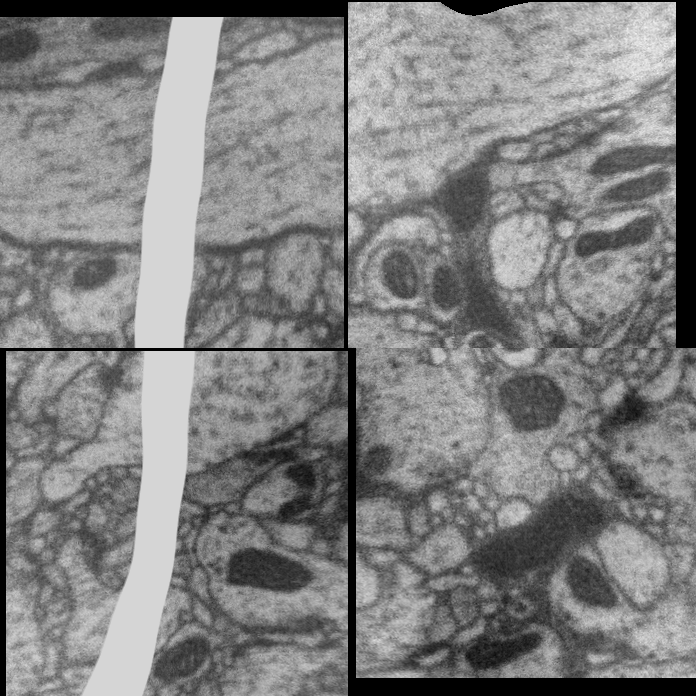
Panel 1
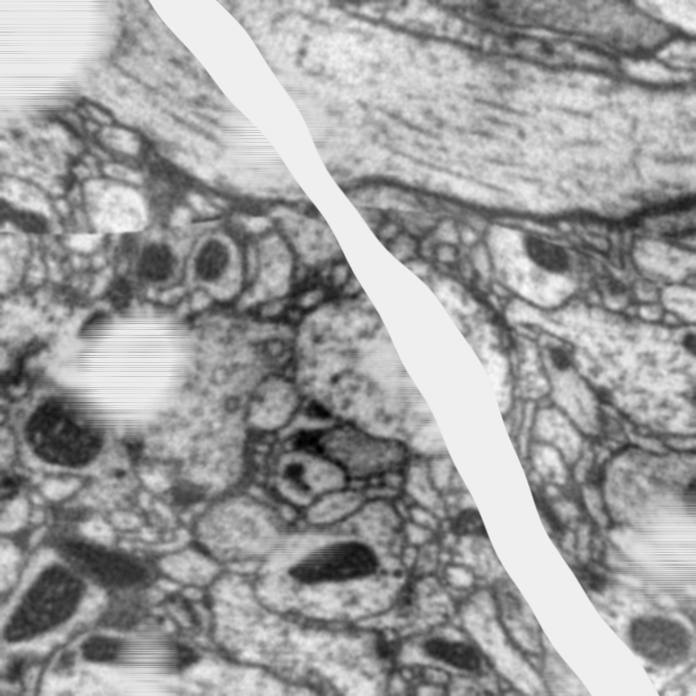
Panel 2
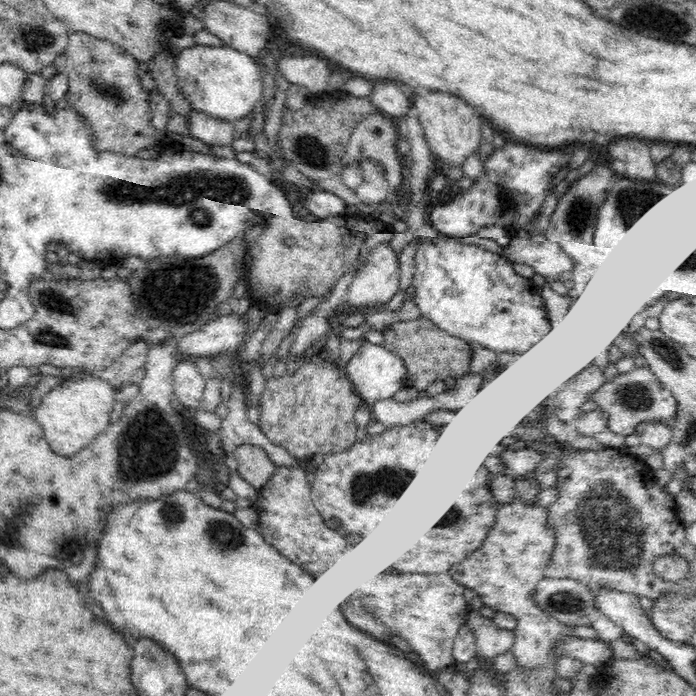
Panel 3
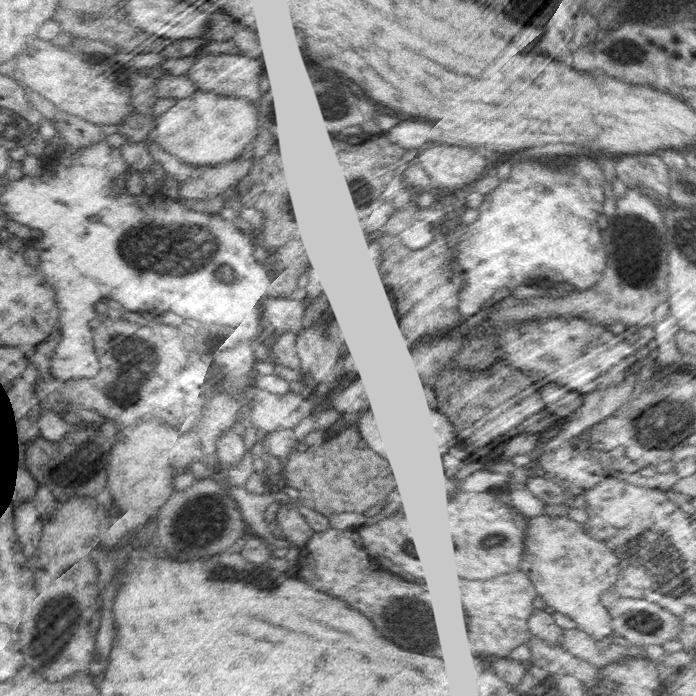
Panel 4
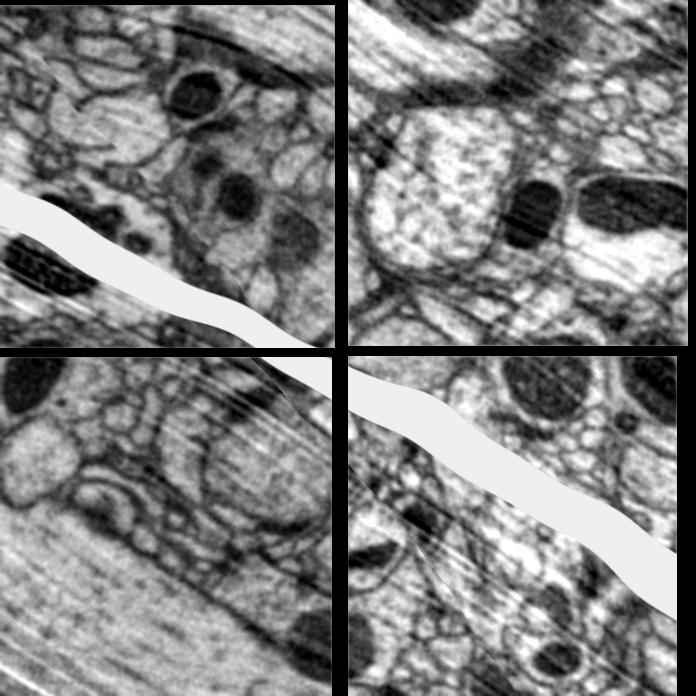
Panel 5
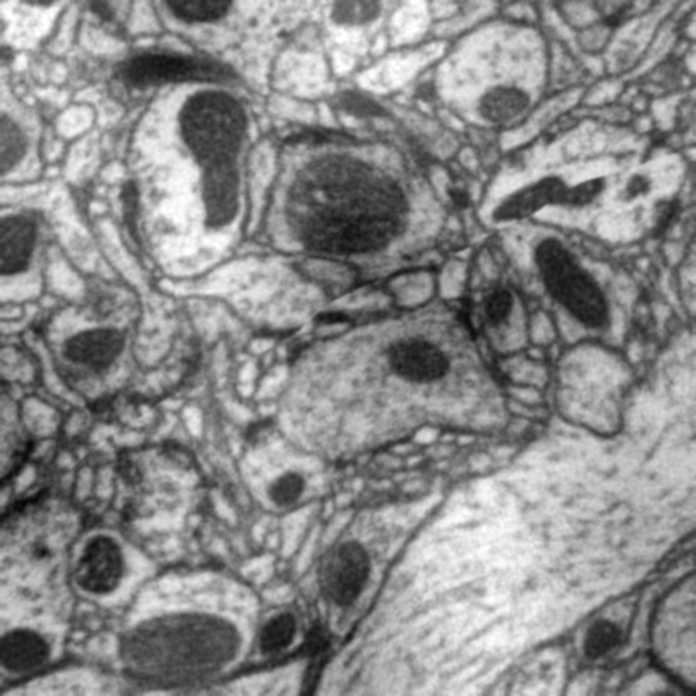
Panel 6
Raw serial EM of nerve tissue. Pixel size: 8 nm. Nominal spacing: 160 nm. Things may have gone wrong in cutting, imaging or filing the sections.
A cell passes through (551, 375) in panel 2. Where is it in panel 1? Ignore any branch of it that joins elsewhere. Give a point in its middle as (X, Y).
(59, 365)

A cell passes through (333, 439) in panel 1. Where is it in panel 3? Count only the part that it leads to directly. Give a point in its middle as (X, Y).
(376, 283)

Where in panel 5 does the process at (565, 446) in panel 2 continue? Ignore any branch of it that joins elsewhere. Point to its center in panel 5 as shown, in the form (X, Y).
(556, 376)

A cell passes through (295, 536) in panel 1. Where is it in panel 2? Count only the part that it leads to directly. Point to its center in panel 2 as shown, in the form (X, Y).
(337, 505)

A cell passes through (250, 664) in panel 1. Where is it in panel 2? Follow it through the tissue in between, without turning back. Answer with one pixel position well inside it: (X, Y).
(357, 664)

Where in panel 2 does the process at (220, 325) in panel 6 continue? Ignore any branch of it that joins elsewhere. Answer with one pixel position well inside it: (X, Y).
(361, 457)

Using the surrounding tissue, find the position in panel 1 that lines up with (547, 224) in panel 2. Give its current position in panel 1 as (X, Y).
(108, 242)

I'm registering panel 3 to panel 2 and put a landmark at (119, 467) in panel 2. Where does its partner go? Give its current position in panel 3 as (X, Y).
(233, 334)

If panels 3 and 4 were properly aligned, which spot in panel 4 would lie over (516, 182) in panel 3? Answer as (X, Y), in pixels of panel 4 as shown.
(550, 221)

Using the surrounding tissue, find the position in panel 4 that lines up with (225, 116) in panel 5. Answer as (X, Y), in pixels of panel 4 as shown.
(355, 122)

